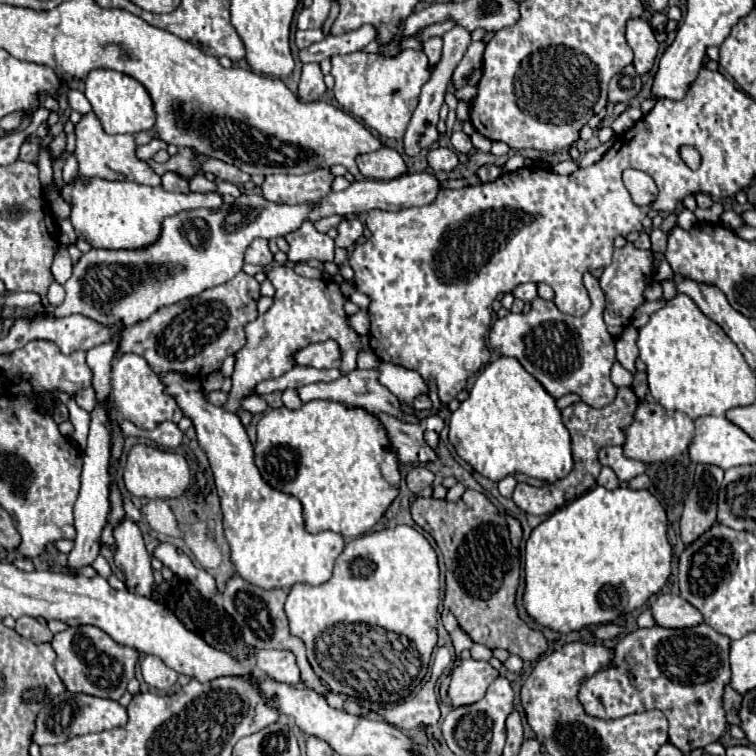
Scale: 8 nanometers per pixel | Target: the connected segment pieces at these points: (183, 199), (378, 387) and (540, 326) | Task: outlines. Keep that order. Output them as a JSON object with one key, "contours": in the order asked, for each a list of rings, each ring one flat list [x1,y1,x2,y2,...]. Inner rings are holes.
{"contours":[[[76,178,72,184,66,184,62,188,62,196,66,202,70,202,72,206,72,214,70,214,70,222,78,234,80,240,88,242,92,248,104,248,104,250,140,250,140,248,148,248,152,246,162,232,162,220,166,216,174,216,178,212,184,210,196,210,196,208,220,208,222,206,222,196,218,194,172,194,166,192,162,186,140,186,136,182,110,182,110,180,88,180,82,182,80,178]],[[356,368,350,374,334,380,334,382,314,382,314,384,308,384,308,386,300,386,298,394,300,394,302,402,320,398,320,400,330,400,330,402,342,402,342,404,348,404,348,406,360,406,368,412,386,412,386,414,390,414,394,418,400,418,404,422,410,422,410,424,418,422,412,412,400,410,402,406,400,406,398,398,378,382,378,370,358,370]],[[584,276,584,286,590,294,592,308,584,316,566,316,554,302,534,298,528,314,508,314,498,318,490,328,490,348,500,356,514,356,520,364,546,388,552,398,564,394,578,394,586,404,602,408,616,398,616,386,610,380,610,368,616,362,614,338,608,334,602,312,604,292,598,286,598,278]]]}

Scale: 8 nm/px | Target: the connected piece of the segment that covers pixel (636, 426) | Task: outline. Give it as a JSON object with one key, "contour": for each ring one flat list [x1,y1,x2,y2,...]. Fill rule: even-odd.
{"contour":[[640,402,632,424,624,432,624,456,640,462,664,462,686,452,694,432,694,422,682,412,668,412,656,402]]}

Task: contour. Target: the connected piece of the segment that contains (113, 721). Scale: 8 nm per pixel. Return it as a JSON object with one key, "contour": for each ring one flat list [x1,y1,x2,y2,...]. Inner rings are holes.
{"contour":[[64,692,56,698,50,700,50,704,46,704,38,718,36,718,36,732,32,736,32,740,38,746,46,746,46,744,58,744,58,742,66,742,74,736,84,736,84,734,92,734,92,732,102,732,102,730,112,730,118,726,124,726,128,722,128,714,126,708,120,706,120,702,116,700,108,700,108,698,96,698,96,696,88,696,88,694,72,694,72,692]]}

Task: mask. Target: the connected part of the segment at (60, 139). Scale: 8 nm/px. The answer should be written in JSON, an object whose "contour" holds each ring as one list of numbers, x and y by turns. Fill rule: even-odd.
{"contour":[[60,132,60,134,50,142,50,152,52,152,54,160,56,160,58,156,62,156,62,154,64,154,64,148,66,148,66,134,64,134,64,132]]}

